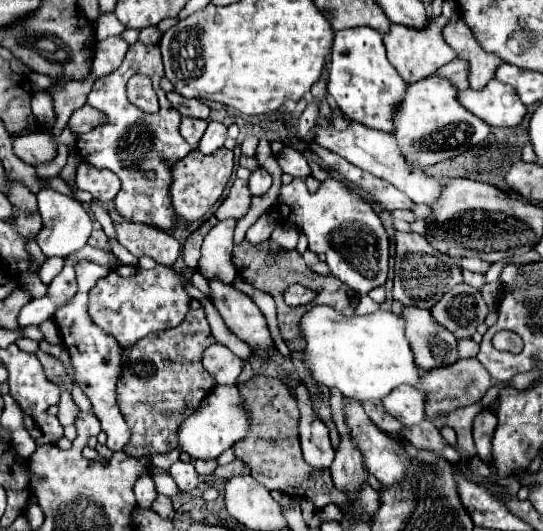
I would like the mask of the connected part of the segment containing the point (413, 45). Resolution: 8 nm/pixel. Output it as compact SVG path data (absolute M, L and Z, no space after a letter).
M439 16L439 18L431 18L425 28L407 28L403 24L391 24L389 32L383 34L383 44L387 48L387 58L397 68L397 72L401 74L401 78L407 84L431 76L437 68L441 68L443 64L457 58L457 54L453 52L453 48L449 48L445 44L443 34L441 34L443 26L446 26L448 22L449 20L444 16Z

